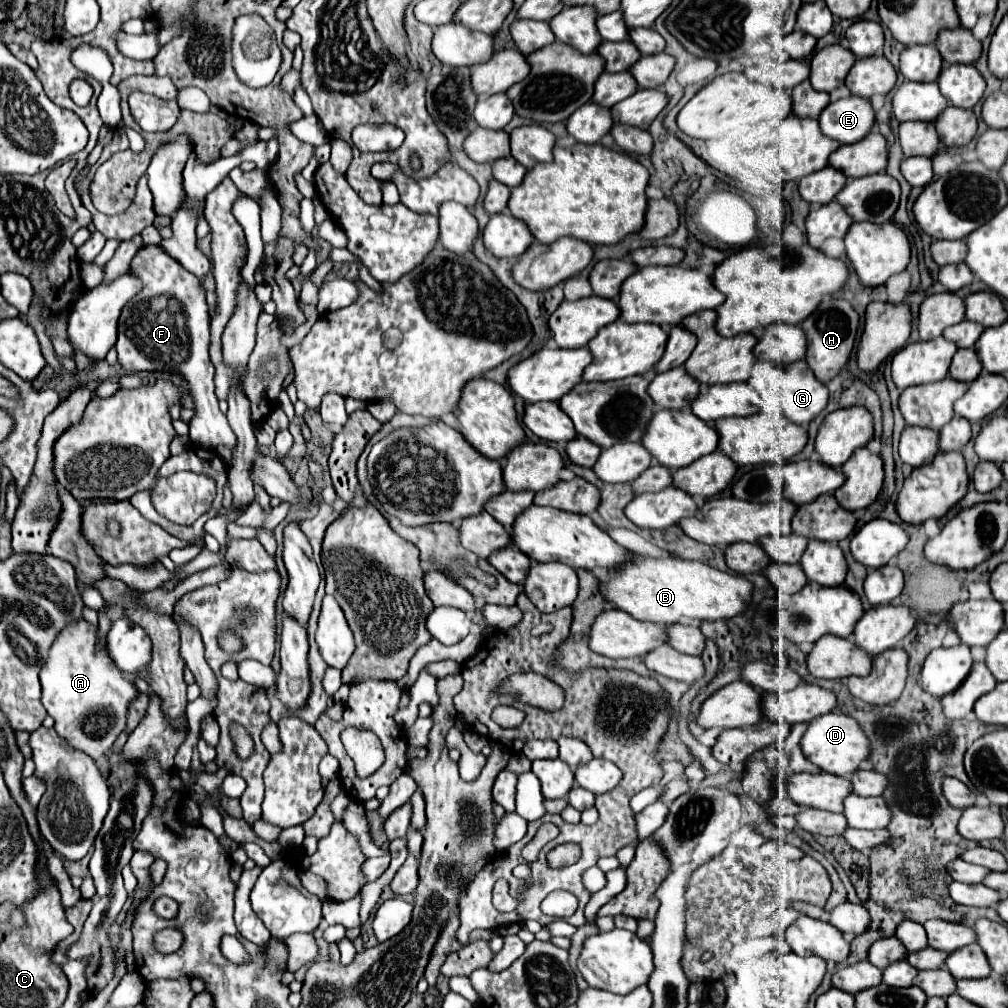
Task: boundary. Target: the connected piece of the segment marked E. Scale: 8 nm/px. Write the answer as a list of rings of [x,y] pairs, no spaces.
[[[844,97],[838,99],[836,103],[830,103],[818,117],[820,131],[846,145],[846,143],[856,143],[864,139],[874,123],[874,111],[868,99],[860,97]]]

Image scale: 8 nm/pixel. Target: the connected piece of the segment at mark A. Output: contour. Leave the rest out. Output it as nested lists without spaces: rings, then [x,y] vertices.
[[[86,621],[66,627],[50,649],[48,663],[40,673],[42,683],[42,705],[54,719],[56,733],[66,739],[66,743],[78,751],[84,751],[92,759],[100,759],[116,741],[116,737],[126,729],[126,715],[130,701],[138,695],[132,681],[124,679],[122,671],[108,659],[106,649],[96,649],[96,627]]]

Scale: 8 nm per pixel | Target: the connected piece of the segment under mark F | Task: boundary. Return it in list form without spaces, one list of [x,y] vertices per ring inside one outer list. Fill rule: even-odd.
[[[142,247],[130,265],[130,275],[142,281],[142,291],[132,297],[118,319],[118,363],[128,373],[164,371],[182,375],[192,393],[196,415],[190,421],[190,441],[208,449],[218,445],[234,447],[234,433],[226,415],[218,407],[214,393],[214,365],[208,355],[210,317],[204,291],[198,289],[200,279],[174,261],[162,247]]]

